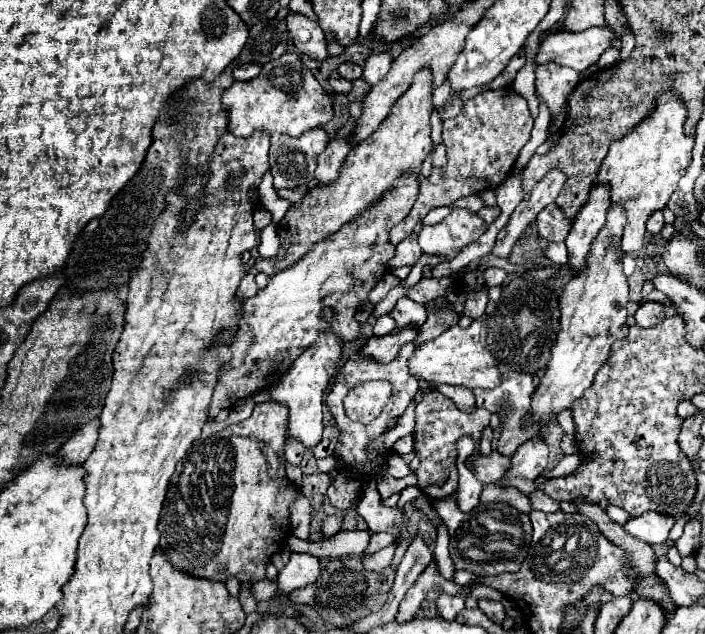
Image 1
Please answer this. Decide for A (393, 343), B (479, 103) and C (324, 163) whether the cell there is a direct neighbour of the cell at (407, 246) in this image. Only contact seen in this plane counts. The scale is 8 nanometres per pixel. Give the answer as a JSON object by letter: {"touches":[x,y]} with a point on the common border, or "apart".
{"A":"apart","B":{"touches":[403,239]},"C":"apart"}

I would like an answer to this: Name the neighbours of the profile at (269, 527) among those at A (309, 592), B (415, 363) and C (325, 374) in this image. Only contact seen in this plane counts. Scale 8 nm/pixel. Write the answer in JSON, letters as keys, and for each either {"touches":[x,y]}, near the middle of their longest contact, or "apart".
{"A":"apart","B":"apart","C":{"touches":[288,414]}}

